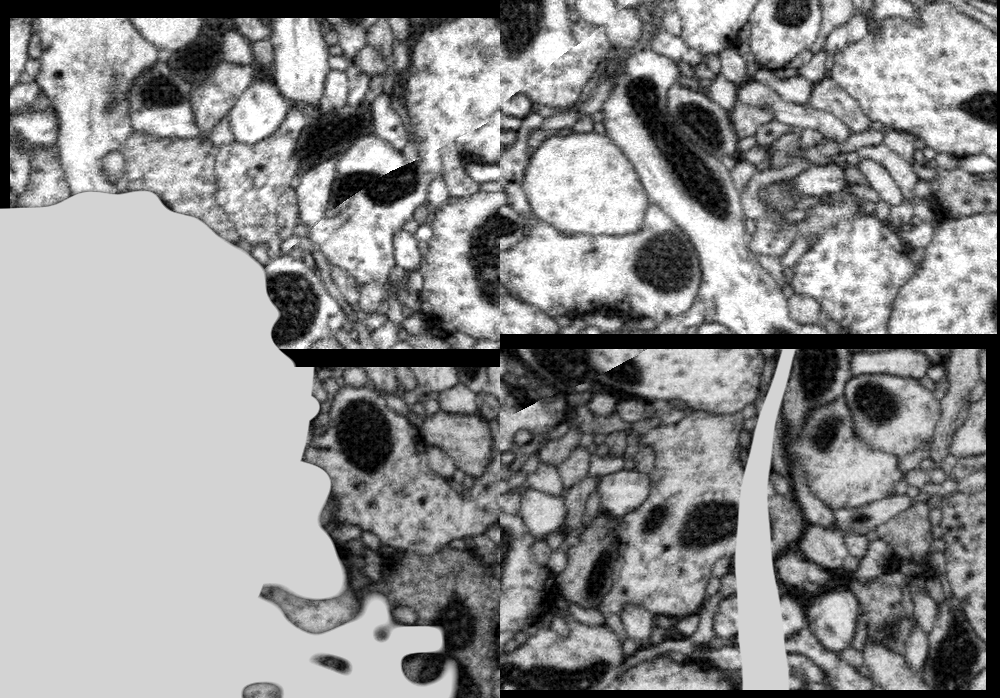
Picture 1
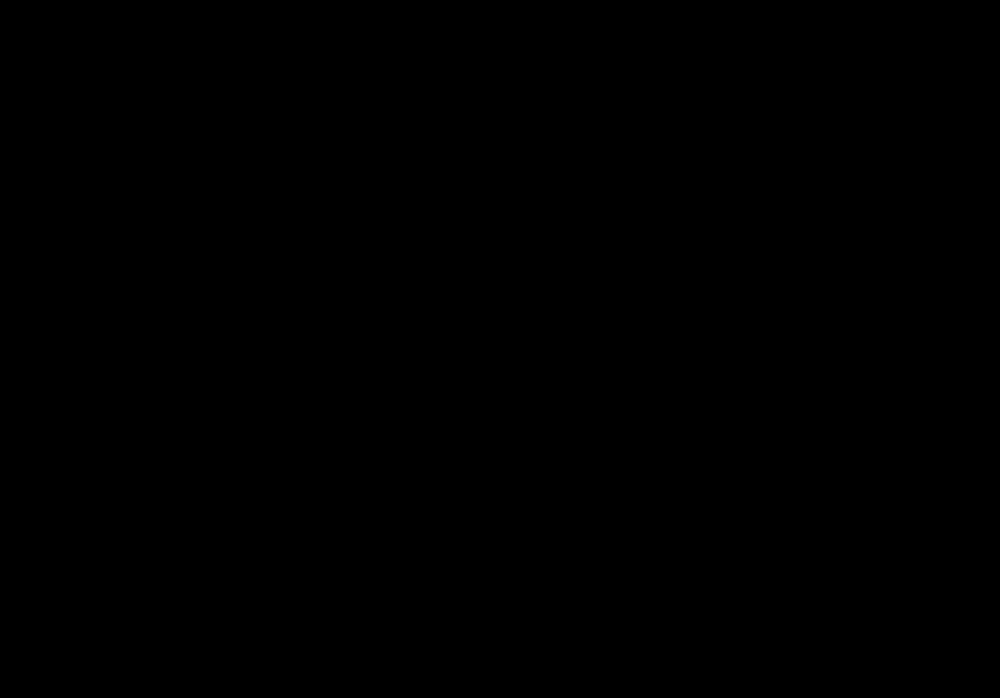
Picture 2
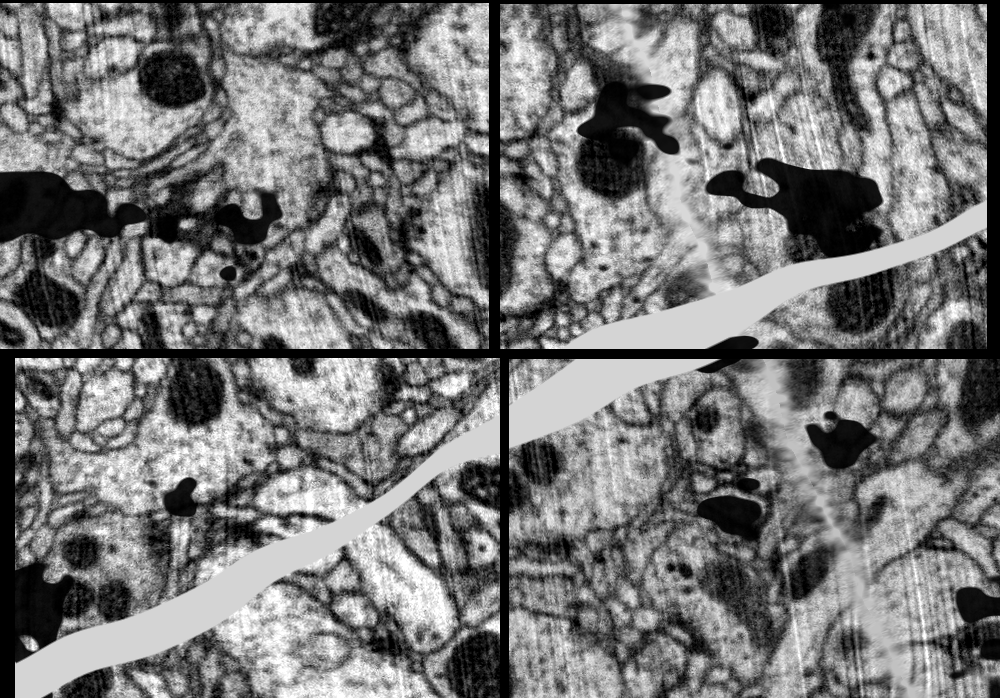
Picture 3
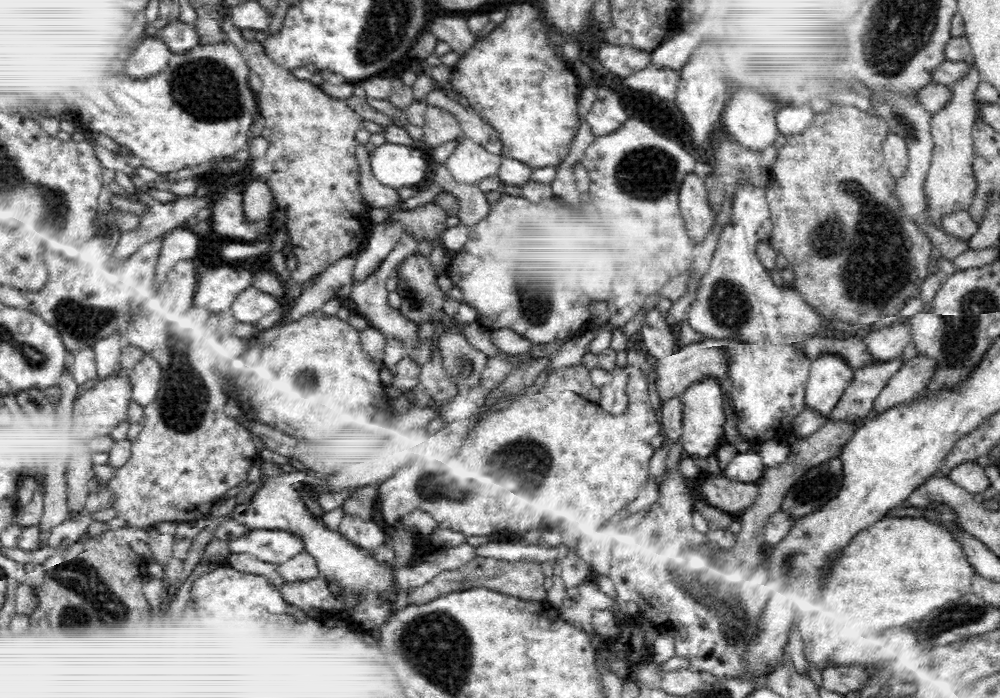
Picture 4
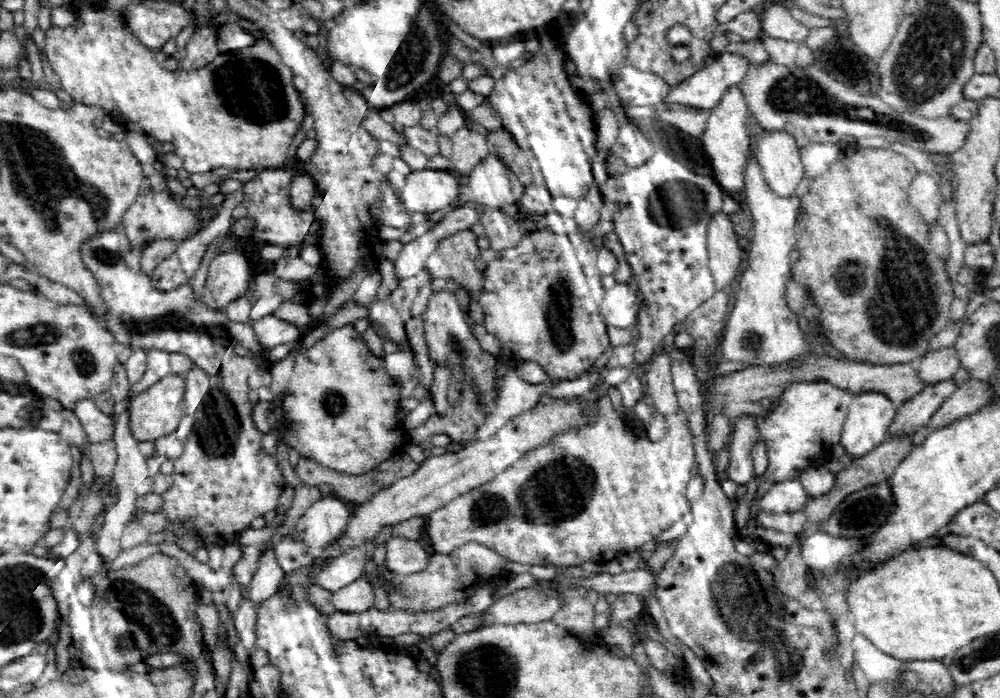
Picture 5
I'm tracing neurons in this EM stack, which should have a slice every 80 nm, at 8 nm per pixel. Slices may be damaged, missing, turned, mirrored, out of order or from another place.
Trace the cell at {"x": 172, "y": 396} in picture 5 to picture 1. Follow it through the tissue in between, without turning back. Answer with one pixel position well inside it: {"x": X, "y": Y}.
{"x": 466, "y": 438}

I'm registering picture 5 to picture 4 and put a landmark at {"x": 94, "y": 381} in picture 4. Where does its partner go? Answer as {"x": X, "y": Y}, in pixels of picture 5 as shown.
{"x": 145, "y": 387}

